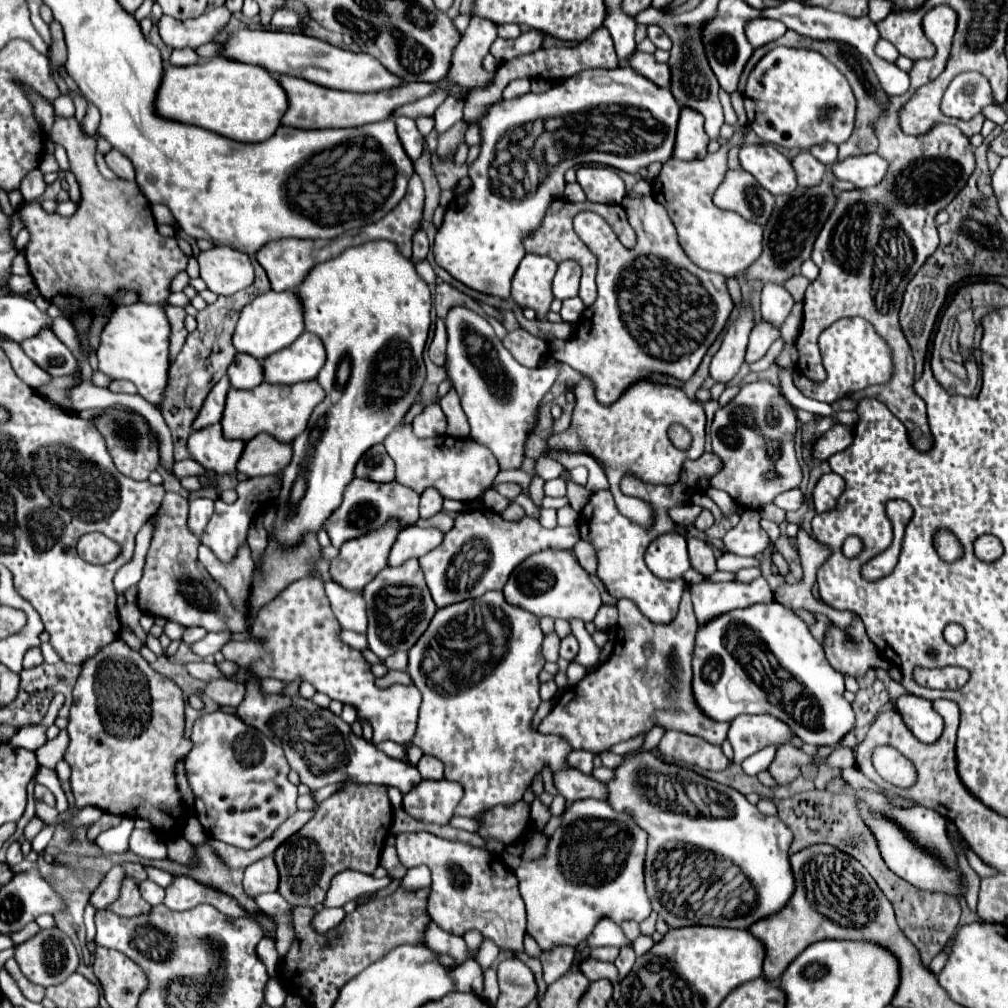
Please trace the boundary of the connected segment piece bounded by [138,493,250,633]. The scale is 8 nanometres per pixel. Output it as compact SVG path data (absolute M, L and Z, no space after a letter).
M166 493L158 513L156 529L150 551L146 555L144 577L140 581L138 607L154 617L176 621L184 627L204 627L206 631L234 631L244 633L250 629L250 615L238 611L228 593L210 577L200 565L196 549L200 539L188 529L188 501L178 493Z

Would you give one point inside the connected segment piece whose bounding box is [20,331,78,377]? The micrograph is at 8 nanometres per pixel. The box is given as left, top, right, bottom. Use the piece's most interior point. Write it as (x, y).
(47, 351)

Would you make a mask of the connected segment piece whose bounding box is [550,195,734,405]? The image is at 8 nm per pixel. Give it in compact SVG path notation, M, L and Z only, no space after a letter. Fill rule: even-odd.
M626 195L624 201L622 201L622 207L624 207L624 211L626 211L626 215L628 215L628 223L630 223L632 229L636 231L636 247L632 247L632 249L627 249L621 245L615 233L612 231L612 228L598 214L584 211L574 217L573 226L575 232L592 253L598 257L598 277L596 277L596 283L598 283L598 299L594 301L592 307L586 307L586 309L584 309L582 319L578 319L576 333L574 333L570 339L566 339L566 341L560 341L560 339L550 341L550 353L554 355L554 359L558 359L560 363L570 365L570 367L576 369L582 377L590 379L590 381L594 383L594 395L598 397L598 403L604 403L604 405L612 405L630 385L634 385L634 383L640 381L640 379L650 379L652 373L666 375L666 377L674 377L676 381L682 381L682 383L688 381L688 379L694 375L694 371L698 369L698 365L700 365L702 357L706 355L708 347L714 343L714 339L718 337L718 333L724 329L724 325L726 325L726 321L728 321L728 317L730 317L730 311L732 311L732 307L734 307L734 303L732 303L732 299L730 299L730 295L728 295L728 289L726 289L726 277L724 277L724 275L718 275L718 273L704 271L704 269L696 267L696 265L688 259L688 255L682 251L682 247L680 247L680 243L678 243L676 229L674 229L670 217L666 215L666 209L664 209L652 195L648 195L648 197L630 197L630 195ZM648 255L654 257L652 263L642 263L642 265L636 265L636 263L634 263L636 259L648 257Z

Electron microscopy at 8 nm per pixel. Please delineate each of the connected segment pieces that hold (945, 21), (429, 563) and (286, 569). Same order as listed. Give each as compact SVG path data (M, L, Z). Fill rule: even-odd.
M938 5L930 9L924 15L924 33L934 43L936 55L932 59L920 59L914 63L910 71L912 85L910 89L900 97L890 97L890 107L886 115L878 121L878 155L890 161L888 173L882 179L882 183L868 187L868 189L854 189L854 191L842 191L838 193L838 203L834 211L830 213L830 219L824 223L812 251L812 261L820 267L820 275L816 281L812 281L806 289L804 297L804 325L800 331L800 337L796 341L800 359L796 369L804 373L806 377L814 381L822 381L826 377L826 371L822 367L822 357L818 351L818 337L820 333L830 327L834 321L842 317L864 317L870 321L878 335L888 343L892 351L892 363L896 371L892 379L884 385L872 385L864 391L860 391L860 397L874 397L882 401L904 425L910 437L910 443L918 451L928 451L932 447L932 435L926 421L926 405L924 401L914 395L914 357L910 351L910 345L906 339L902 339L902 331L898 327L898 307L902 303L902 291L906 287L900 287L896 295L890 299L890 303L876 303L872 301L872 267L874 267L874 247L882 235L884 229L902 229L912 249L916 251L916 259L912 263L912 271L922 267L922 263L936 251L938 247L938 231L936 231L936 213L942 211L966 185L970 175L974 173L976 161L974 161L974 149L968 141L968 137L954 125L938 125L924 137L908 137L902 133L898 125L898 113L900 107L906 103L906 99L912 97L918 87L928 83L928 79L936 79L948 61L950 47L952 47L952 35L956 25L956 13L946 7Z
M462 511L456 517L456 525L444 535L444 541L422 555L420 569L436 607L448 607L466 599L476 599L486 591L502 589L508 575L530 555L544 551L546 547L572 549L580 541L578 527L556 527L544 529L536 519L524 517L522 521L504 521L500 515L490 511ZM462 555L462 557L458 557Z
M306 535L304 543L298 545L296 549L284 553L284 549L276 549L276 545L268 545L266 551L262 553L262 559L260 559L260 567L254 569L254 575L252 575L252 585L250 585L250 607L248 611L252 615L258 613L258 609L262 609L264 605L268 605L286 585L298 581L298 579L304 579L304 577L310 577L310 575L320 575L322 579L326 581L332 581L330 577L330 561L322 557L322 549L318 545L318 539L314 535Z

